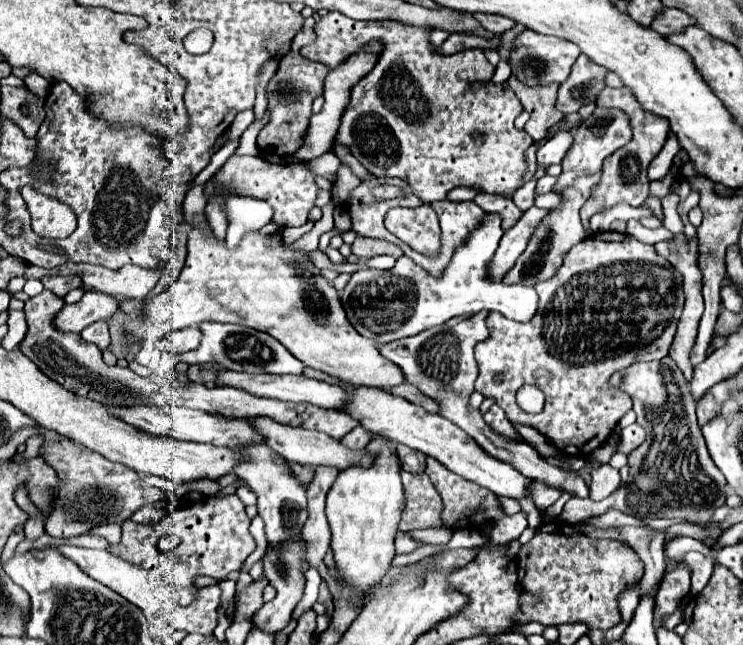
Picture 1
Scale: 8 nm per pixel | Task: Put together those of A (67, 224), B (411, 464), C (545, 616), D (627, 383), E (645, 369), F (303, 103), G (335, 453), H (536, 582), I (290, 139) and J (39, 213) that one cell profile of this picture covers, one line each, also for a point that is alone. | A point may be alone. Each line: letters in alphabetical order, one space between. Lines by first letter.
A J
B
C H
D E
F I
G

